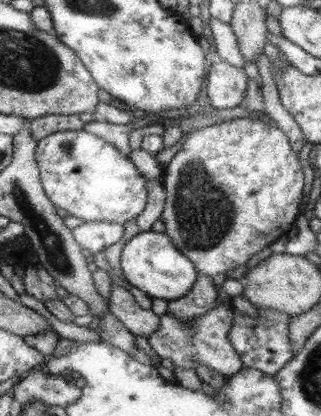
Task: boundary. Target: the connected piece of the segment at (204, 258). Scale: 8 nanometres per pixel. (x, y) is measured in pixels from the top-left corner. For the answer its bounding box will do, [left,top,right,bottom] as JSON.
[159,118,302,278]

